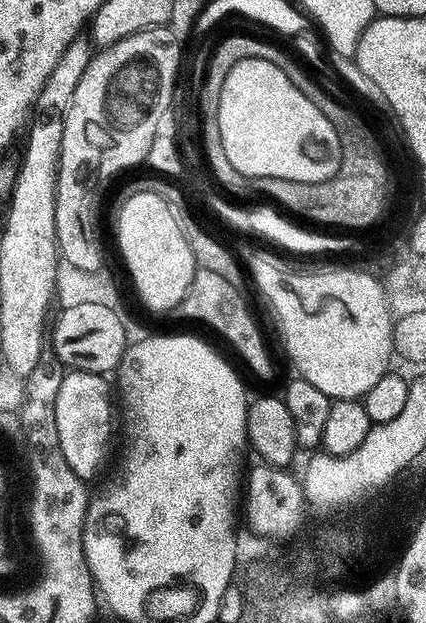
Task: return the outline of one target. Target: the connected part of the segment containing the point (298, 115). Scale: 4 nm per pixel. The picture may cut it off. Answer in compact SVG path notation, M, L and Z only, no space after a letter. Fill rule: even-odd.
M245 59L232 65L232 73L224 77L224 89L220 89L218 124L224 153L228 161L232 161L232 169L240 169L242 175L315 183L331 179L342 160L342 146L336 128L304 93L292 85L281 69L268 61Z

